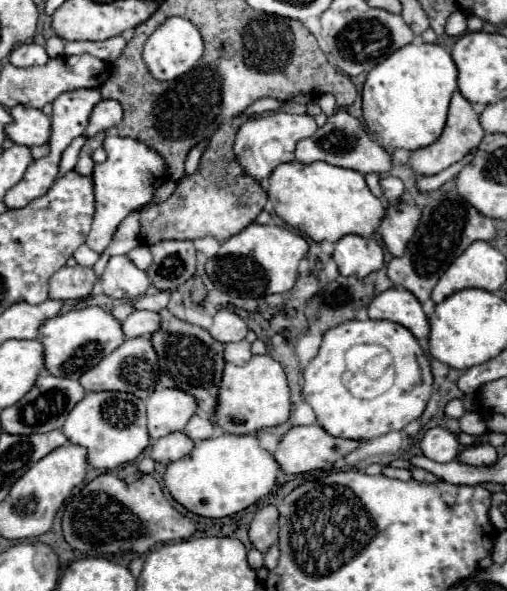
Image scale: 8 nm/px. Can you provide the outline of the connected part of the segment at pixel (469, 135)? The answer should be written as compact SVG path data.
M458 91L452 95L450 99L450 109L448 109L448 121L444 125L444 131L442 135L438 137L438 141L434 141L432 145L426 145L426 147L420 147L416 151L410 151L410 157L408 157L408 165L412 171L416 171L418 175L436 175L440 173L442 169L450 167L452 163L460 161L464 155L468 155L470 149L478 147L480 141L484 137L484 129L480 127L480 121L478 121L478 113L472 109L472 103L466 101Z

